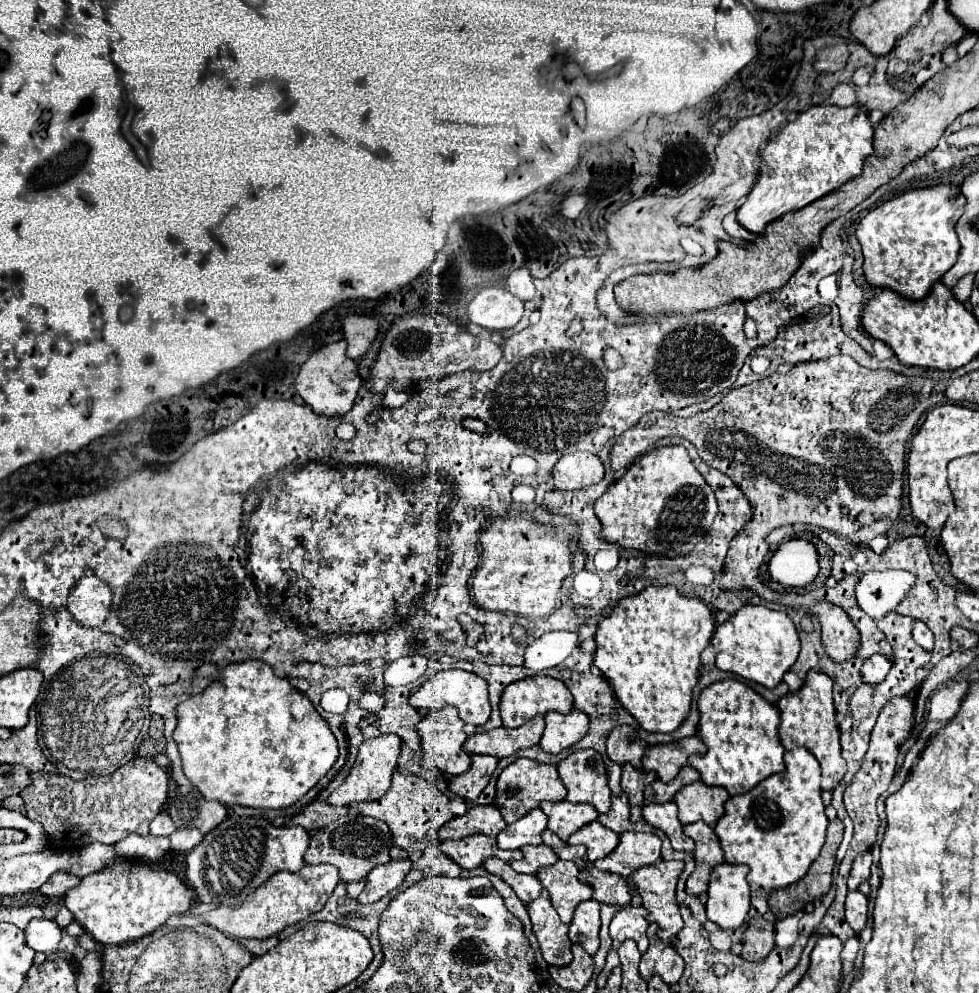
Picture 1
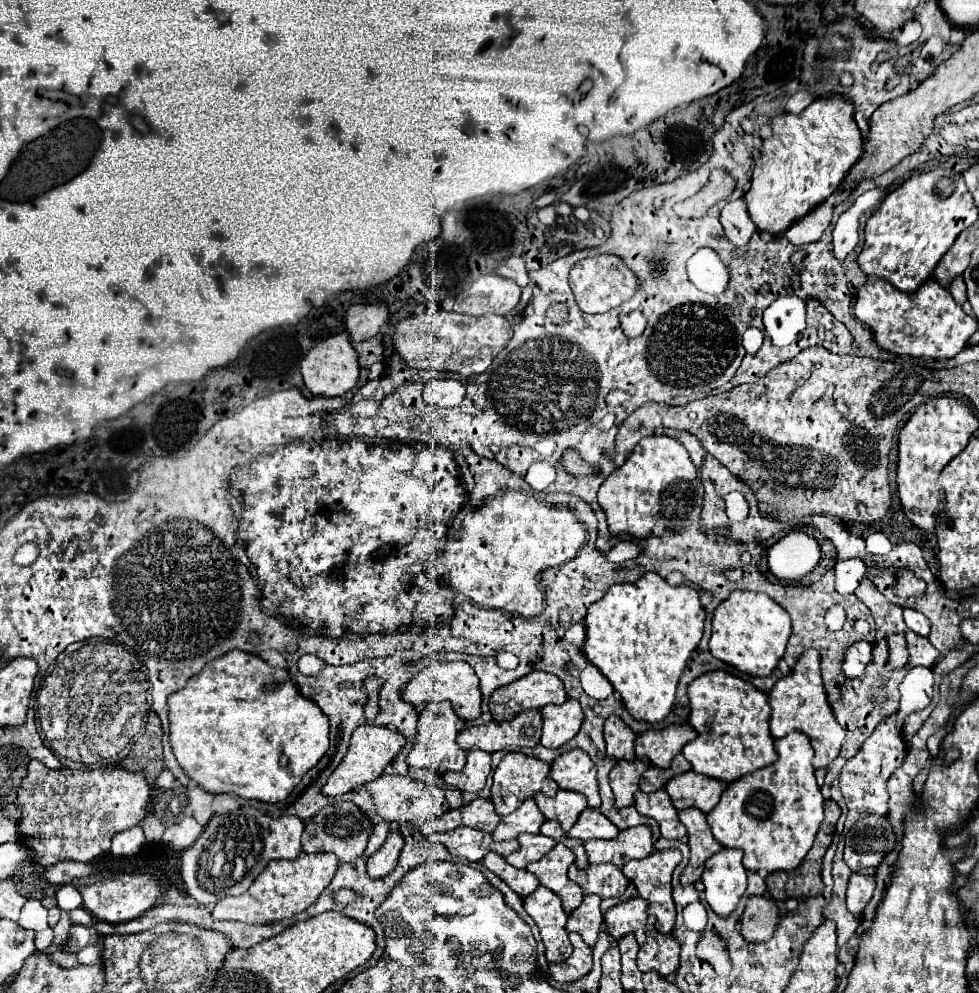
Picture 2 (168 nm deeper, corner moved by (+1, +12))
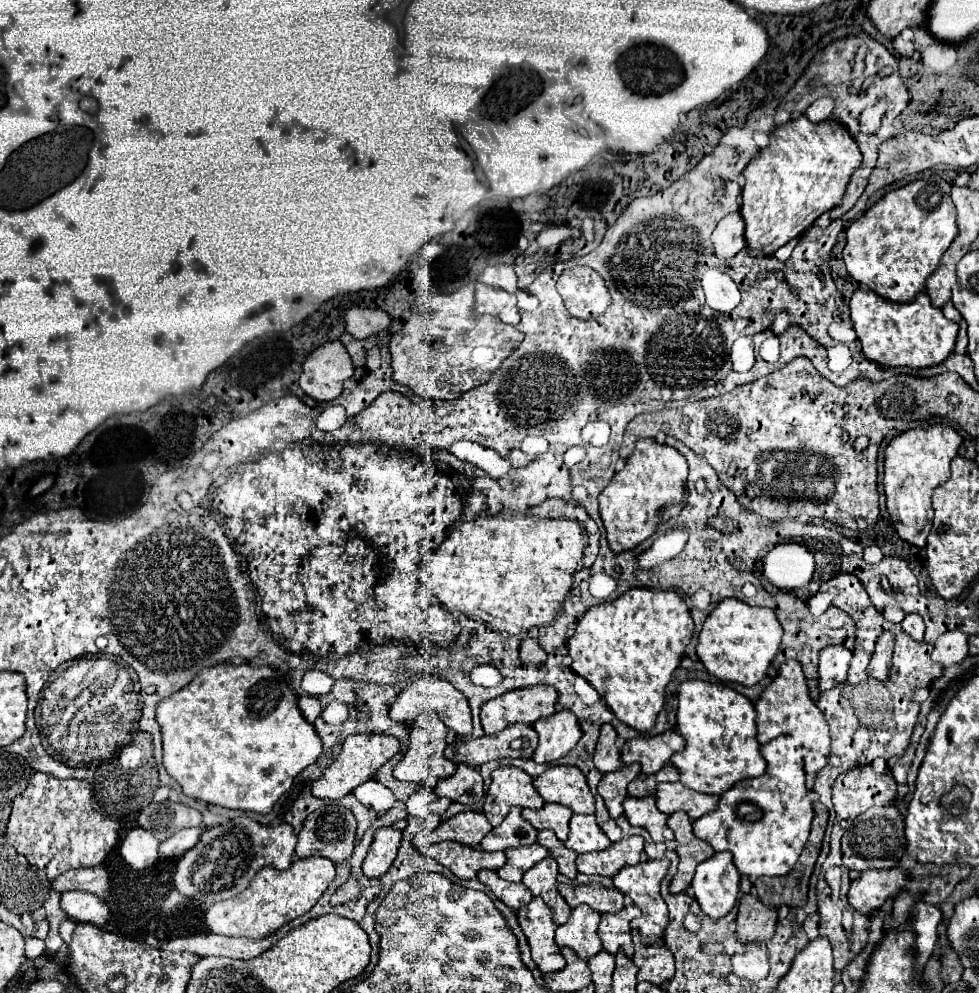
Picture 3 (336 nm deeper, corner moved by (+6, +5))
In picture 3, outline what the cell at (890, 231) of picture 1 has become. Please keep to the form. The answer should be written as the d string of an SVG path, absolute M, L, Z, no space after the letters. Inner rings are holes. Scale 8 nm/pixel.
M932 176L882 196L846 232L848 244L842 258L848 274L890 302L912 302L926 288L926 278L936 270L942 254L958 234L950 188L950 182Z

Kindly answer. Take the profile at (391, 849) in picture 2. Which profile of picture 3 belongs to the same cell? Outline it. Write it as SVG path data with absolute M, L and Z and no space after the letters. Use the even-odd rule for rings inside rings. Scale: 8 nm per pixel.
M378 828L374 834L374 840L368 848L368 854L362 862L362 872L368 878L380 878L386 874L386 870L392 866L398 846L400 846L402 832L394 828Z

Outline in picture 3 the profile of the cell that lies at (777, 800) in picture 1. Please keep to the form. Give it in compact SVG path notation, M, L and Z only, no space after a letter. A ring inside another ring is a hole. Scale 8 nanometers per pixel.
M778 736L760 746L766 772L758 778L736 782L720 796L718 808L694 822L694 836L708 842L716 852L732 852L734 866L744 876L784 876L796 864L814 816L804 786L802 746L792 736Z

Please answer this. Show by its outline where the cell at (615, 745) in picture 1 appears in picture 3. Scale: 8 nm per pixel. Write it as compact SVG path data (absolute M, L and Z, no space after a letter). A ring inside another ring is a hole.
M608 724L602 726L600 730L600 738L598 738L598 744L596 744L596 752L594 752L594 766L606 774L606 772L612 772L616 768L622 766L620 762L620 752L616 748L616 730Z

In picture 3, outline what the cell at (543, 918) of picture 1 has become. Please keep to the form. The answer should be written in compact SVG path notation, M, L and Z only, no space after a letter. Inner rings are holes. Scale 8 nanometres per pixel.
M534 898L530 904L520 908L516 916L528 940L528 946L532 950L532 960L536 962L538 970L542 974L562 970L566 962L560 954L560 948L554 942L556 924L552 922L552 910L544 904L544 900Z

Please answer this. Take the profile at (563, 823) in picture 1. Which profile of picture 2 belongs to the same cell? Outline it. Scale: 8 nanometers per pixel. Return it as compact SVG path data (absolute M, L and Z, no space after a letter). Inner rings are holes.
M561 789L557 791L555 797L535 793L535 801L547 819L557 819L561 823L561 829L565 833L573 827L573 823L583 813L583 809L587 809L587 801L583 793L561 791Z

